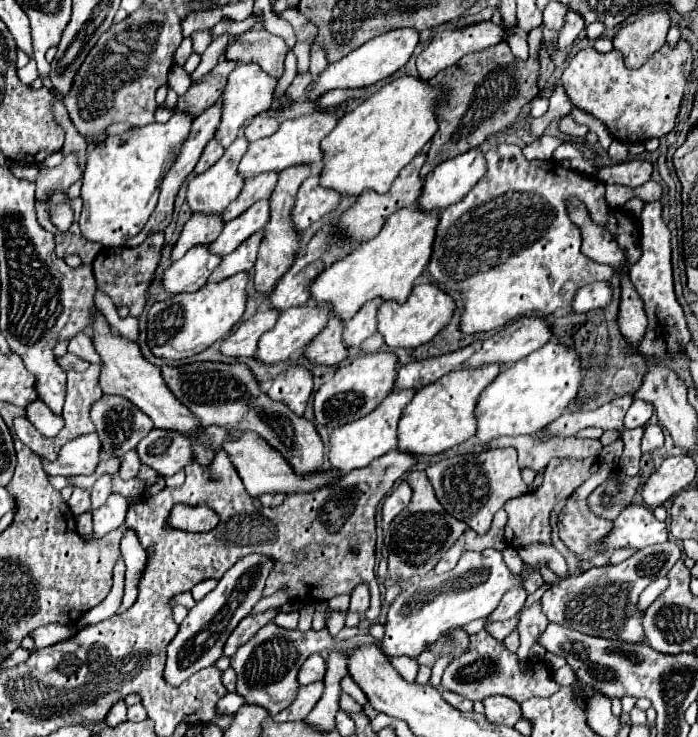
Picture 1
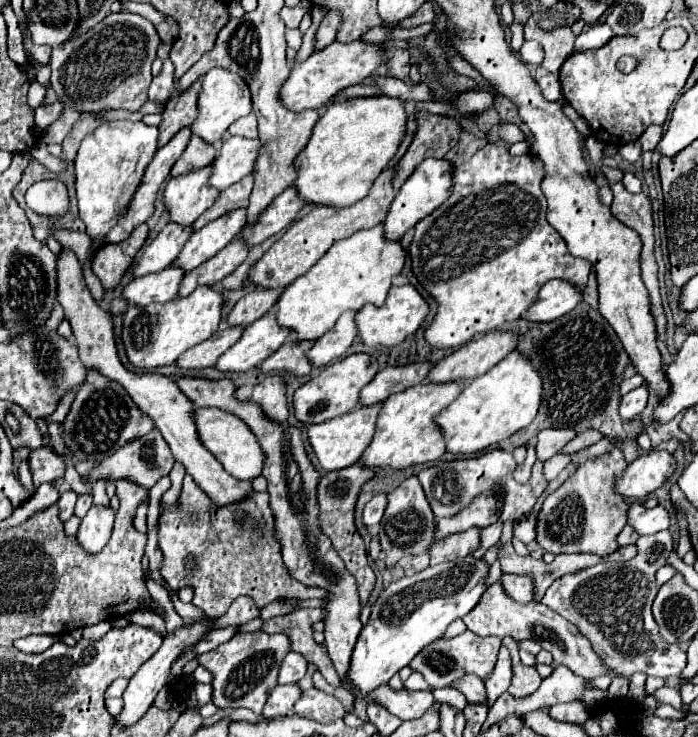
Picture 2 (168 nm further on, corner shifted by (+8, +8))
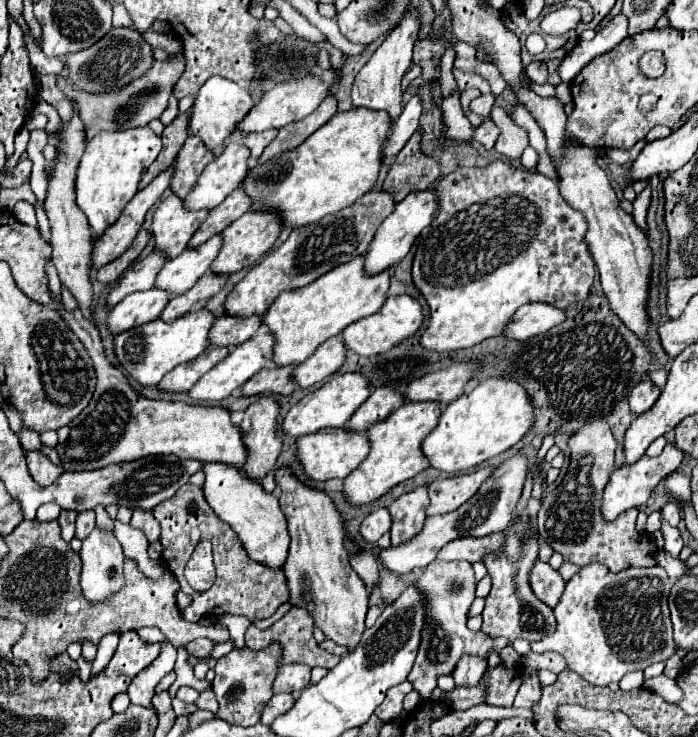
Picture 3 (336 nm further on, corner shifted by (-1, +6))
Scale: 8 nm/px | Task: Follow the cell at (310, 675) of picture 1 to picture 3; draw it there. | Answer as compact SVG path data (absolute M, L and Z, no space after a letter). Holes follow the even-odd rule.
M284 665L278 669L276 679L272 683L274 693L294 693L302 691L310 683L310 667L308 665Z

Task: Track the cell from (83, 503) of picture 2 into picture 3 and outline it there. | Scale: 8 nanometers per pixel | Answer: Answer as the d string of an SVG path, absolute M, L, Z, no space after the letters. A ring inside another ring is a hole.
M82 511L82 513L76 517L76 537L78 537L80 541L84 541L84 539L90 535L90 531L94 529L94 519L96 519L94 511Z

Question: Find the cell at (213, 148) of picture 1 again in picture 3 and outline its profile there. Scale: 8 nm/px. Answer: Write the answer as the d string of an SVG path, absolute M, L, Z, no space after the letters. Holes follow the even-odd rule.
M190 135L184 141L184 145L174 161L174 175L170 181L170 189L180 199L184 199L210 161L214 161L212 151L206 149L206 145L202 145L202 141L198 137Z

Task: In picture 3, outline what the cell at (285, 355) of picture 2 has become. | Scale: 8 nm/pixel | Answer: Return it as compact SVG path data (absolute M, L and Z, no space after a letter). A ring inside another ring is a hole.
M266 367L258 375L254 375L246 385L240 389L242 397L252 395L290 395L296 385L290 379L292 367Z

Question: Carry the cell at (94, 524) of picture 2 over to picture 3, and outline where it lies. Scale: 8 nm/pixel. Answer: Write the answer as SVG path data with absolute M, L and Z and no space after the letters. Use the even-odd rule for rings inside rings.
M94 529L80 551L82 593L90 603L106 601L124 585L124 553L112 531Z

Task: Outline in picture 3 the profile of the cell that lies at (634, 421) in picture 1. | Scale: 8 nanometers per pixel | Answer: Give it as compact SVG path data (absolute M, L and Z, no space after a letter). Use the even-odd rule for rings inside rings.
M644 379L630 393L630 411L634 415L640 415L648 411L656 403L658 397L660 397L660 389L650 379Z

